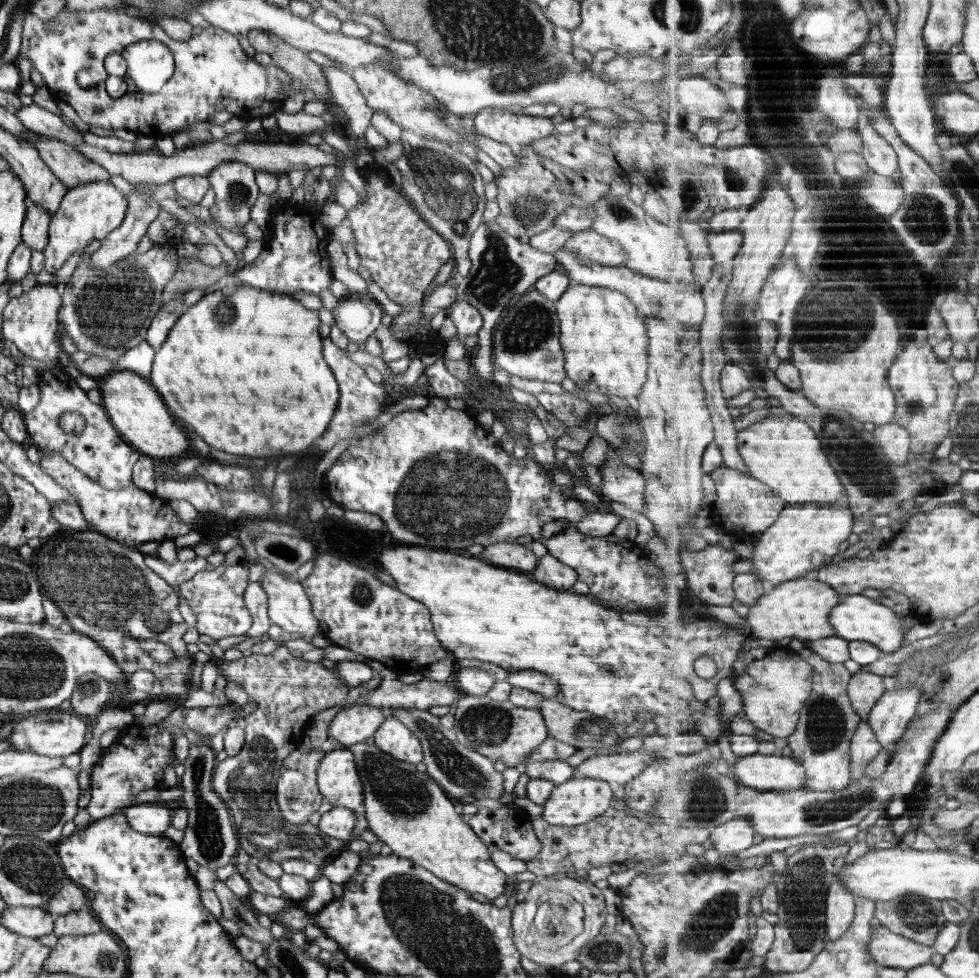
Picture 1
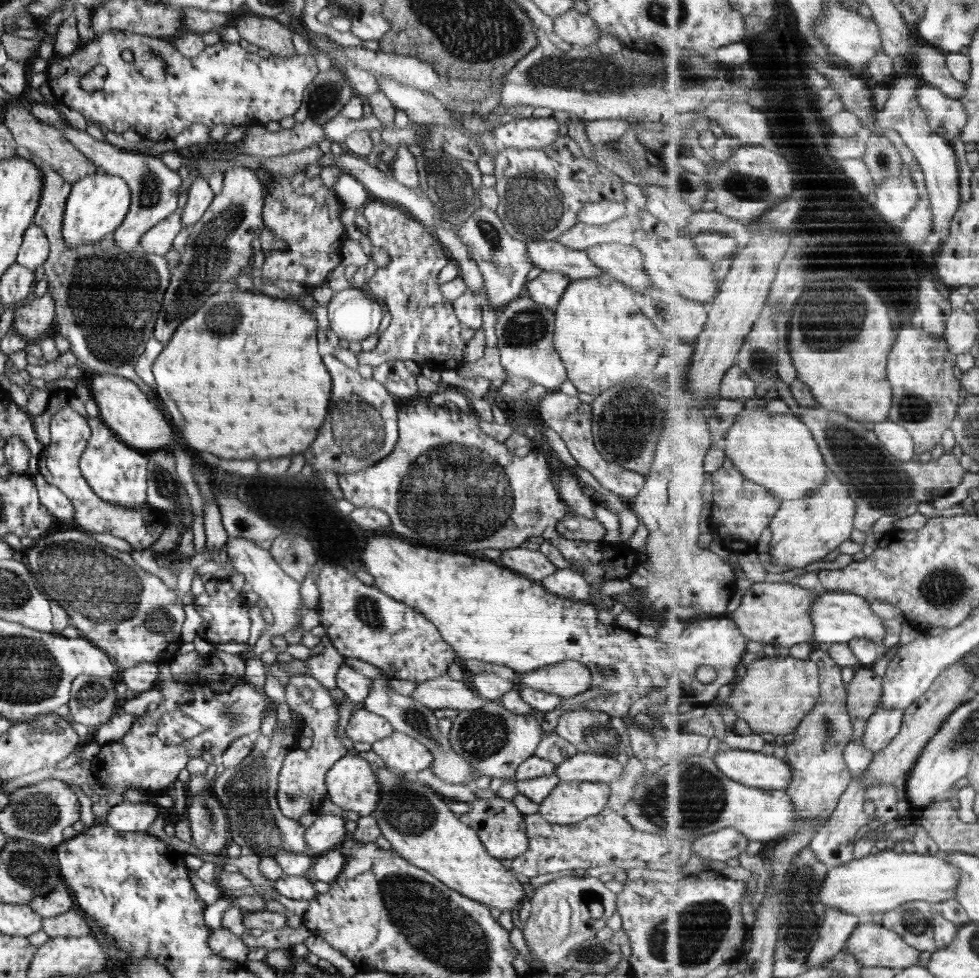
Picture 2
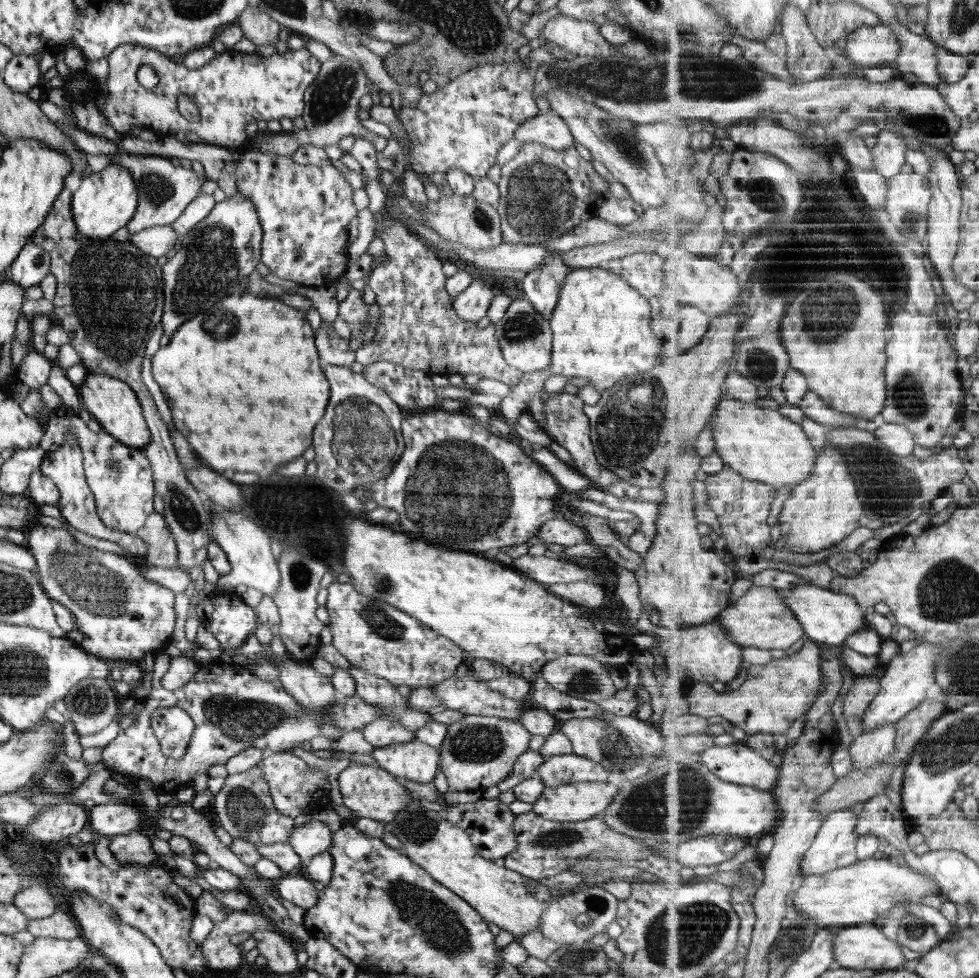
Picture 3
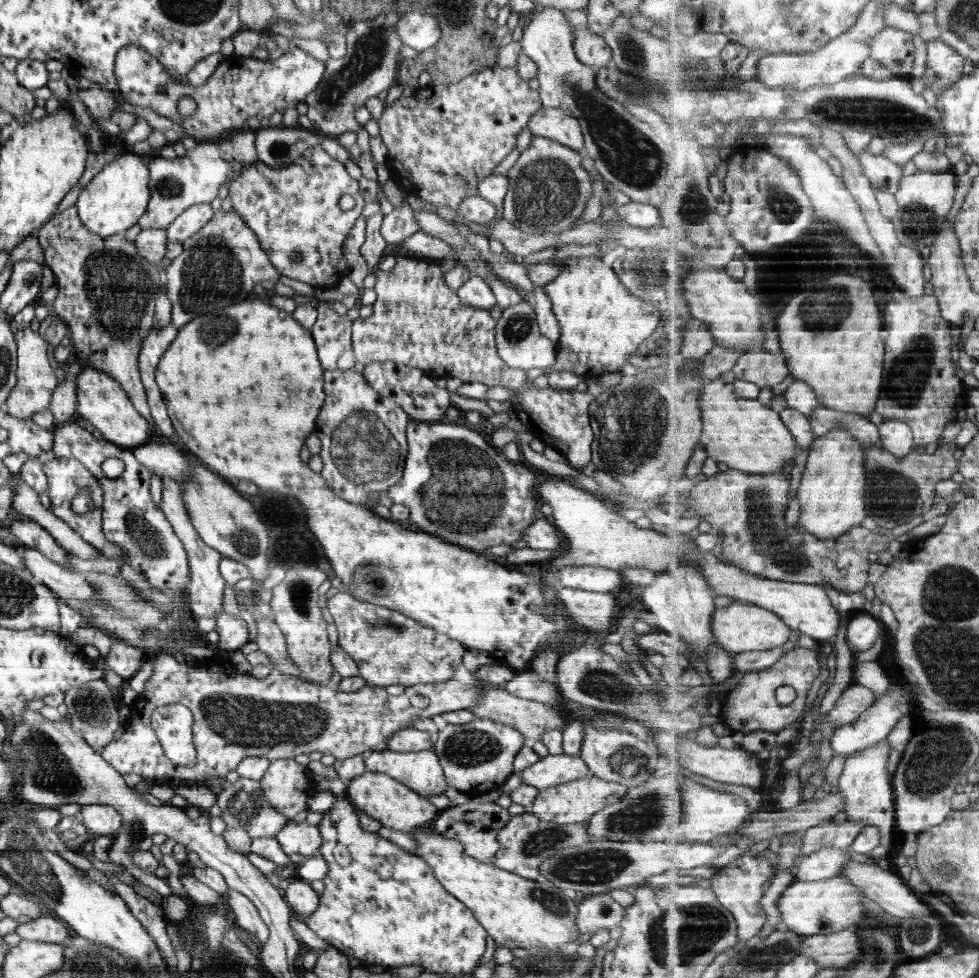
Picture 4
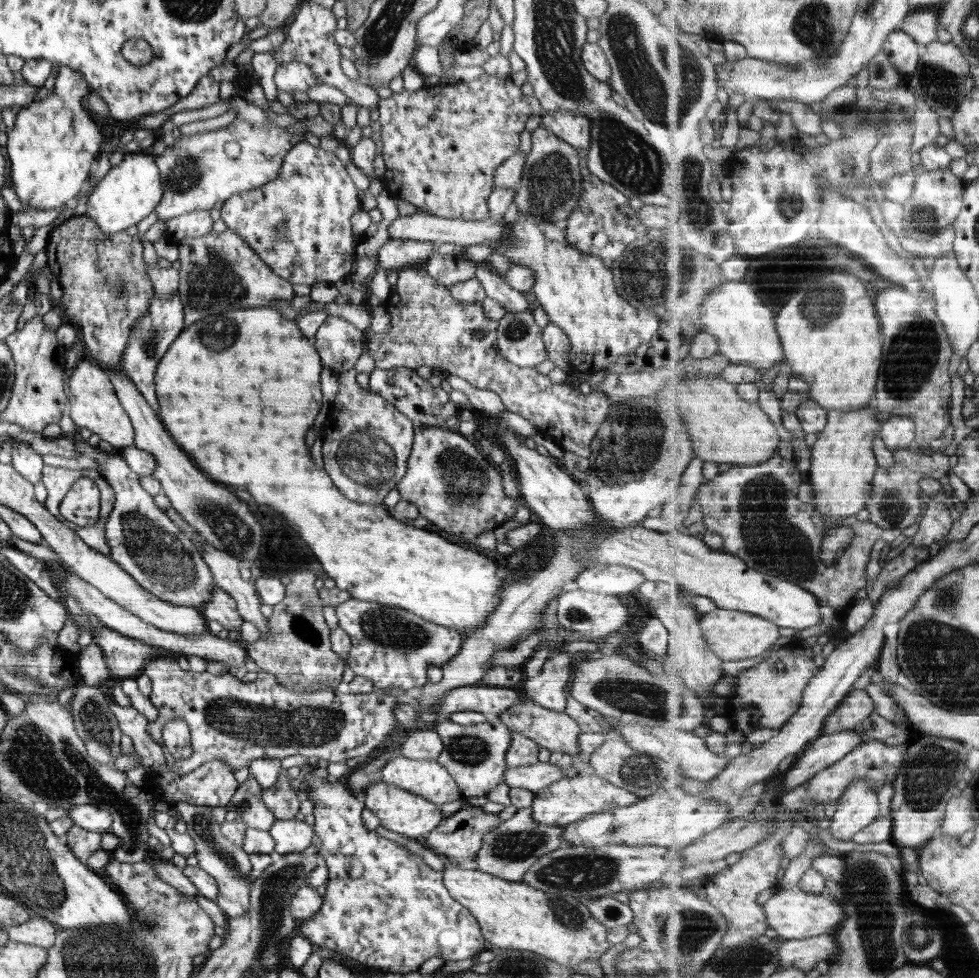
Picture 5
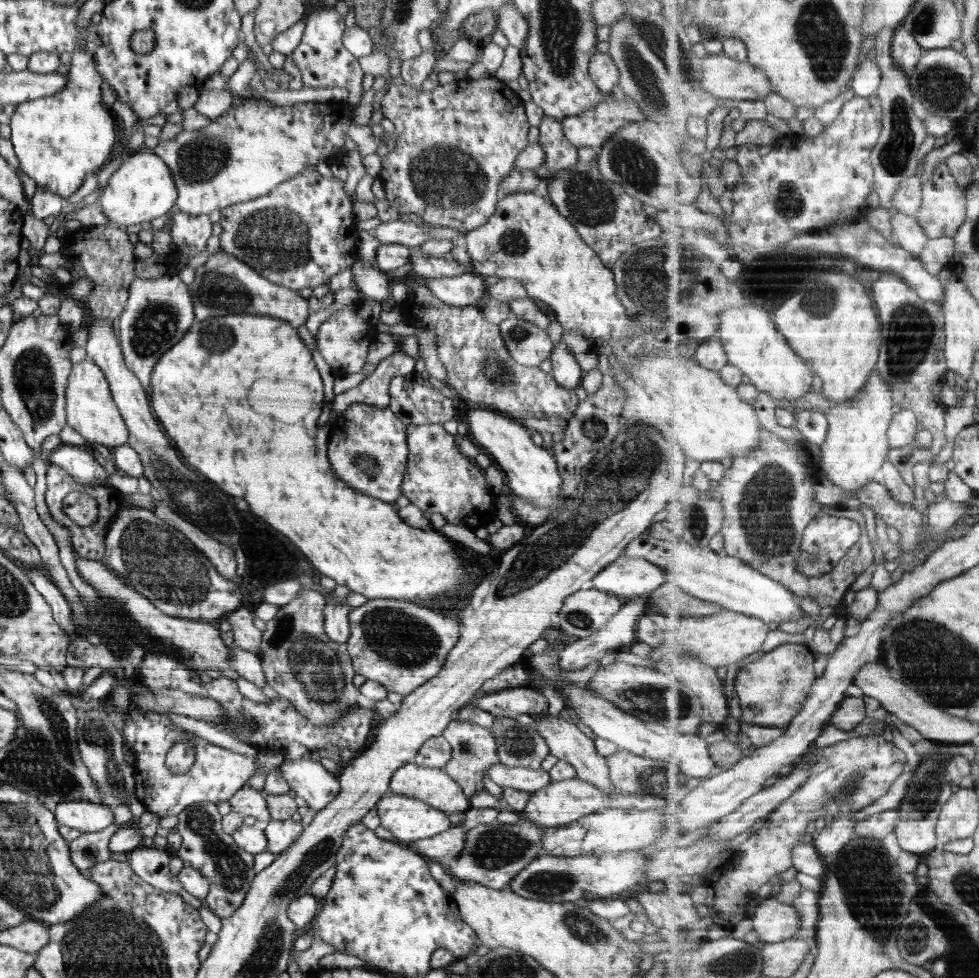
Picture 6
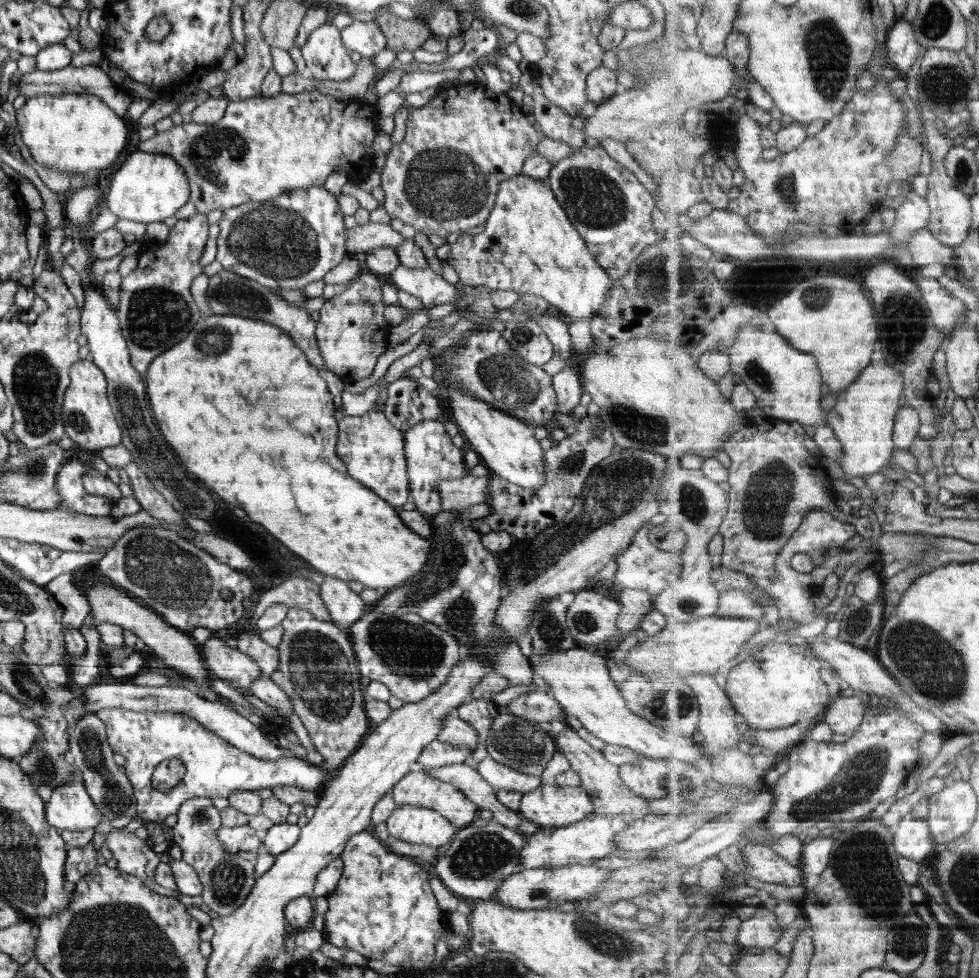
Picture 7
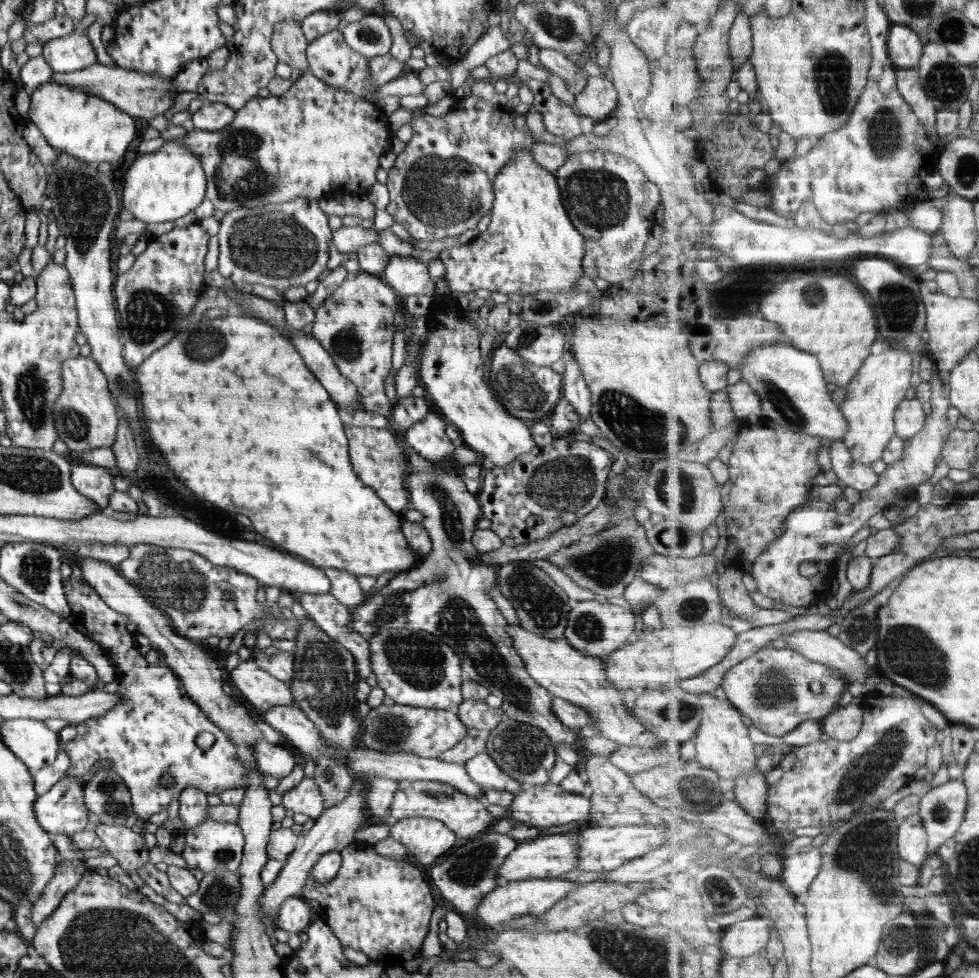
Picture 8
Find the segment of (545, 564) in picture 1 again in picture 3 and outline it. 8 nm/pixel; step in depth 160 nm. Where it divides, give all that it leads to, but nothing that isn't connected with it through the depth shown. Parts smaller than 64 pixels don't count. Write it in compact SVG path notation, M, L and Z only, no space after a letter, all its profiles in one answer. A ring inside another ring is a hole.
M588 581L553 584L547 586L547 590L574 605L590 608L601 606L605 595L602 584Z

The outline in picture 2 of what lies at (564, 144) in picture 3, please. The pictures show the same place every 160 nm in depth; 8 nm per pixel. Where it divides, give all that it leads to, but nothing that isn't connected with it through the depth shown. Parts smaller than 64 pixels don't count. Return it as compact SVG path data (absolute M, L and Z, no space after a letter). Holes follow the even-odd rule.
M553 116L530 117L499 124L493 128L493 134L504 149L544 149L558 138L559 125Z

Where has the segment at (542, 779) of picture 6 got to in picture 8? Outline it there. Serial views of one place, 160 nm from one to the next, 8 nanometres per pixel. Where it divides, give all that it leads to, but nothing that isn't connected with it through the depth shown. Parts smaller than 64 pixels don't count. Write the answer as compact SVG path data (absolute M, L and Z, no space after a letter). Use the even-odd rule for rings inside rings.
M482 752L465 762L465 769L474 782L484 790L507 790L513 793L521 791L525 785L508 776L486 752Z

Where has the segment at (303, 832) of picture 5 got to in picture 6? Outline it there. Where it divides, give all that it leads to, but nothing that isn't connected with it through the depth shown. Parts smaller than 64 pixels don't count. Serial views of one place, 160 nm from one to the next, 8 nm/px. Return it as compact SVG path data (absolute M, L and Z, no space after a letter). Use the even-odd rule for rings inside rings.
M291 818L283 821L270 819L262 827L267 838L266 851L276 856L292 846L303 831L302 824Z

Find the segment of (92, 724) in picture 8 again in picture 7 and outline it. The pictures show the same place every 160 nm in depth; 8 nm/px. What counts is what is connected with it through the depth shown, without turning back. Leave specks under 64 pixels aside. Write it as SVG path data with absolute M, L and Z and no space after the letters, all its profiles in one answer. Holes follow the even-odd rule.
M116 707L98 710L95 714L106 725L112 750L125 758L125 773L133 786L137 816L146 823L164 824L165 818L176 815L180 805L190 798L229 798L236 791L281 786L323 792L330 781L321 766L293 755L288 754L275 761L254 758L202 726L195 718L181 712L135 711ZM172 757L183 760L185 775L178 788L164 792L156 790L152 786L152 773L163 760Z

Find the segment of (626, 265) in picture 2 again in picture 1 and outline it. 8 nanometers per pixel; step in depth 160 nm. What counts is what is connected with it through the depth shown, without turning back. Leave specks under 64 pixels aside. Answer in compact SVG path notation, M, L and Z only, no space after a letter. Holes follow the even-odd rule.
M589 227L574 233L560 249L588 258L602 266L622 267L625 266L627 259L623 248L617 242L596 233Z

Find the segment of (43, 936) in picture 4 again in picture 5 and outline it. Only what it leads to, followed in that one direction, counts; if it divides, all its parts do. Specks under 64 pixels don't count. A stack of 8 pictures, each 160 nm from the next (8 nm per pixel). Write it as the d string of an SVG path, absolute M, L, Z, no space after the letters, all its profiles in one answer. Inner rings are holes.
M33 916L29 921L10 927L7 931L9 940L41 946L49 949L54 946L58 928L43 917Z

